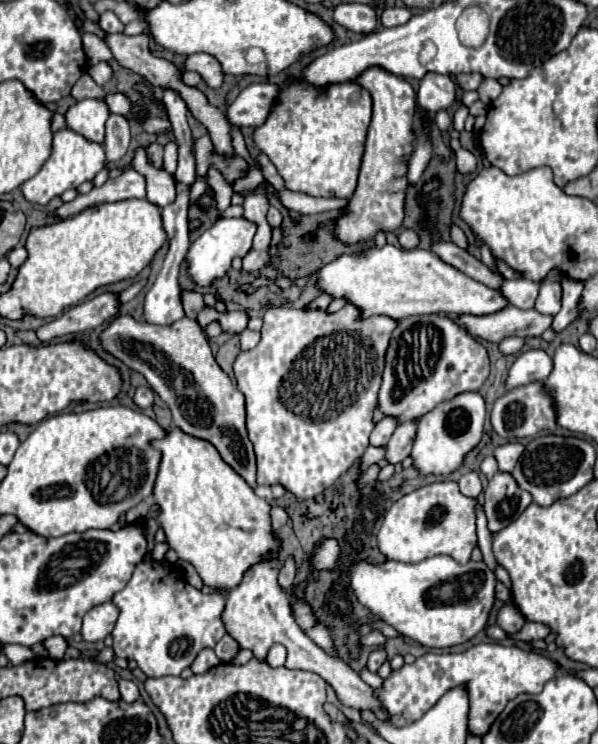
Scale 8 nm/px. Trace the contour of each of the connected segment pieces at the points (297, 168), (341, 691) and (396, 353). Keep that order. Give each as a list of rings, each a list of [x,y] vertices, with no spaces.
[[[288,79],[284,85],[280,85],[272,111],[264,125],[254,129],[254,145],[272,161],[278,175],[284,179],[286,189],[300,191],[312,197],[350,199],[358,183],[358,169],[364,153],[370,115],[372,97],[356,83],[332,83],[326,87],[314,87],[302,79]]]
[[[262,559],[244,573],[240,585],[230,589],[226,597],[226,609],[222,613],[226,631],[240,643],[240,647],[250,649],[254,657],[258,657],[260,661],[266,661],[268,649],[274,643],[282,643],[288,649],[288,659],[286,659],[288,669],[304,669],[304,671],[318,673],[334,689],[342,705],[348,705],[354,709],[370,709],[376,713],[376,717],[386,721],[388,715],[384,713],[384,709],[380,709],[380,701],[372,697],[372,687],[366,685],[360,679],[360,675],[350,669],[346,661],[328,657],[324,649],[320,649],[318,645],[312,645],[312,641],[308,641],[308,637],[300,633],[300,627],[296,625],[296,621],[292,621],[292,611],[288,609],[288,595],[280,589],[276,581],[278,571],[280,571],[280,563],[276,559]]]
[[[446,315],[404,317],[392,331],[382,385],[378,391],[378,409],[398,423],[418,421],[436,405],[454,399],[466,391],[478,391],[490,373],[488,351],[468,329]]]

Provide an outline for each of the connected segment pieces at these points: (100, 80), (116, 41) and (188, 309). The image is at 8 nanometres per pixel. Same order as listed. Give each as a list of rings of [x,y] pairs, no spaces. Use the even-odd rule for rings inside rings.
[[[98,63],[98,65],[90,67],[88,73],[92,75],[92,79],[94,79],[98,85],[104,85],[104,83],[112,77],[112,69],[110,69],[108,63]]]
[[[110,33],[104,37],[104,43],[110,47],[114,59],[122,67],[128,67],[134,73],[142,75],[154,87],[164,89],[164,85],[172,81],[172,73],[180,73],[176,65],[164,59],[158,59],[150,53],[146,35],[128,37],[124,33]]]
[[[183,290],[181,300],[185,315],[192,319],[196,319],[198,313],[205,307],[203,295],[196,290]]]

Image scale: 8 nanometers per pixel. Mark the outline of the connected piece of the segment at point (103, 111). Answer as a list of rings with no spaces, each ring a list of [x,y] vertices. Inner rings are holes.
[[[104,97],[76,101],[74,105],[70,105],[64,117],[66,117],[66,125],[72,131],[96,143],[104,141],[104,125],[106,125],[106,119],[110,117]]]

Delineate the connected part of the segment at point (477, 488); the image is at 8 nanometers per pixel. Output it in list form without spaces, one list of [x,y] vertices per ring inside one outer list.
[[[466,473],[466,475],[462,475],[460,477],[460,481],[458,481],[458,485],[460,485],[460,491],[464,493],[464,495],[472,495],[472,497],[478,497],[480,495],[480,491],[482,491],[482,483],[480,483],[480,477],[478,477],[478,473]]]

